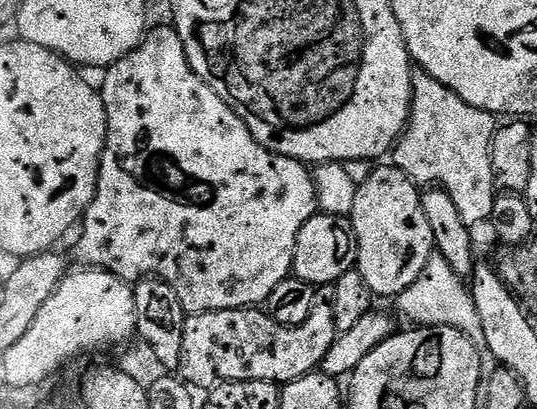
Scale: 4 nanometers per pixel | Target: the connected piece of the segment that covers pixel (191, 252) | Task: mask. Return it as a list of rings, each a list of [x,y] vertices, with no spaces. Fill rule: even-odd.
[[[172,26],[157,28],[154,32],[152,29],[134,52],[110,64],[104,76],[105,81],[99,84],[99,91],[107,110],[107,138],[101,155],[101,169],[97,175],[97,192],[84,214],[85,229],[77,240],[77,256],[82,260],[80,263],[100,268],[103,272],[110,272],[130,282],[150,278],[167,282],[167,286],[179,294],[179,302],[183,302],[189,314],[264,305],[271,290],[275,290],[279,282],[290,279],[299,230],[307,226],[311,217],[318,215],[317,187],[313,184],[312,171],[295,158],[276,156],[253,137],[236,110],[227,106],[227,102],[223,102],[223,98],[219,98],[219,94],[215,94],[215,90],[211,90],[211,86],[207,86],[207,82],[203,82],[203,78],[191,70],[183,42]]]

